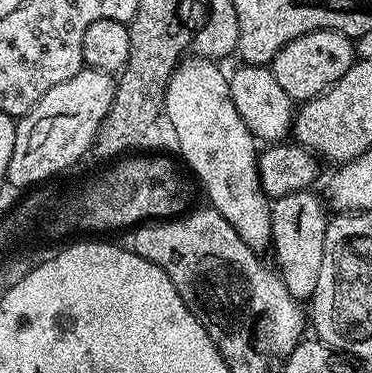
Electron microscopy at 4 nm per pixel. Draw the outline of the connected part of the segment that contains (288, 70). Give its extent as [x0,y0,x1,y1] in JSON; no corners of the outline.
[271,31,355,101]

